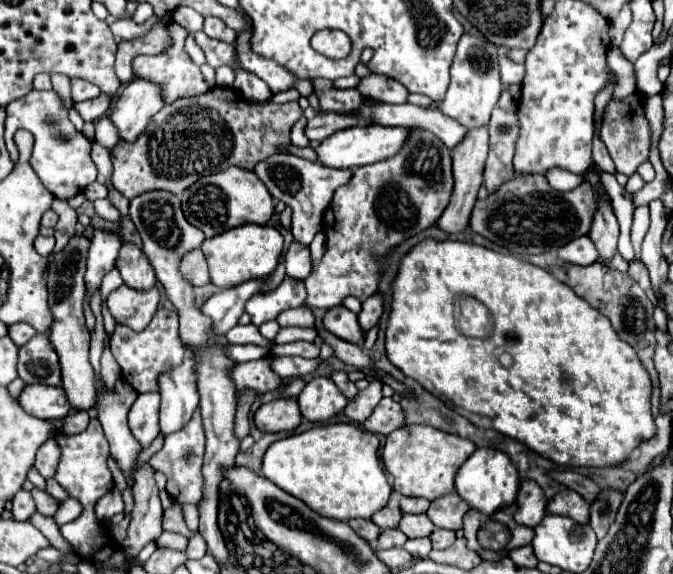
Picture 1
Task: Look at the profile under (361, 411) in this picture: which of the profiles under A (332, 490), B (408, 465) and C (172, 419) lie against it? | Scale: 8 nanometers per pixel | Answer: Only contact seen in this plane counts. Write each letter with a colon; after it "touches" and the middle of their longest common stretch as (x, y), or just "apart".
A: touches (353, 422)
B: apart
C: apart

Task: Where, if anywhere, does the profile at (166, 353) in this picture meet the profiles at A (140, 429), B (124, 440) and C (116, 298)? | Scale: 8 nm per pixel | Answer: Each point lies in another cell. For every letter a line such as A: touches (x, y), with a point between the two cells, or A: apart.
A: touches (148, 393)
B: touches (130, 385)
C: touches (133, 327)

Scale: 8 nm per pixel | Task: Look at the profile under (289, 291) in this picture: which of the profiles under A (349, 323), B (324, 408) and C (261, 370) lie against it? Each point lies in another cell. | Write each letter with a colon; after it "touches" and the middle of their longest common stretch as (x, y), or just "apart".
A: apart
B: apart
C: apart

